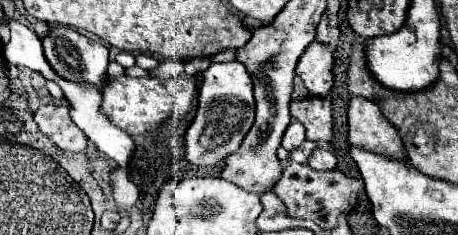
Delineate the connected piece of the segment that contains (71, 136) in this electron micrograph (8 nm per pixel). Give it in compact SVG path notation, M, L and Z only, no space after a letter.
M44 104L38 108L34 120L42 134L46 134L60 150L66 152L82 152L88 146L84 132L74 126L70 118L70 106L60 104Z

